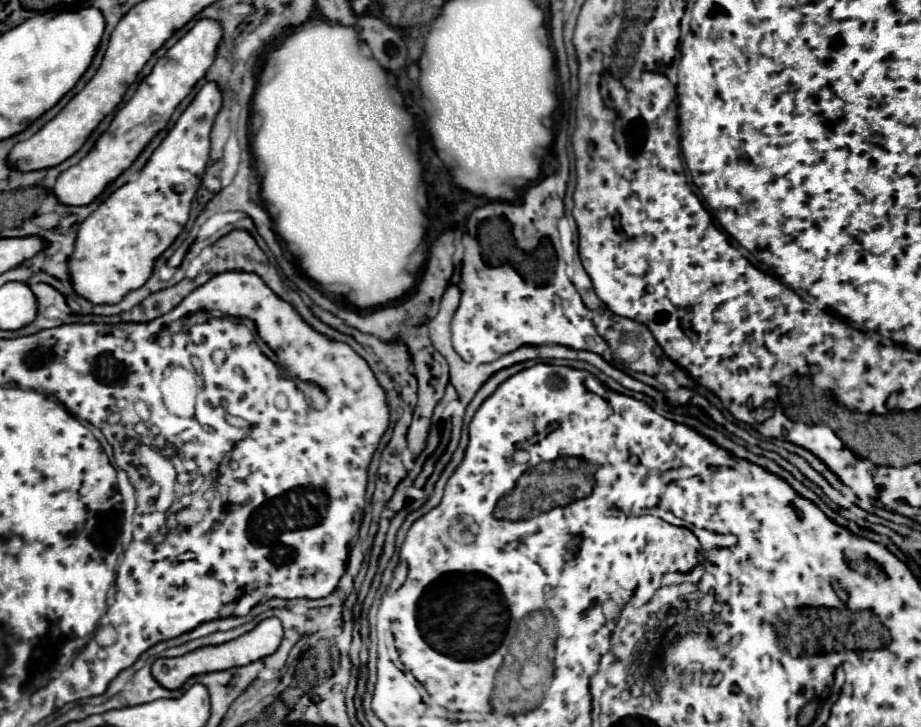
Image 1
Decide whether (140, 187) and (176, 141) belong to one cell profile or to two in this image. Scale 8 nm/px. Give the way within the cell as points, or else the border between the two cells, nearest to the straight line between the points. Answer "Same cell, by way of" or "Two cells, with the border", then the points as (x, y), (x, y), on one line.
Same cell, by way of (156, 164)

